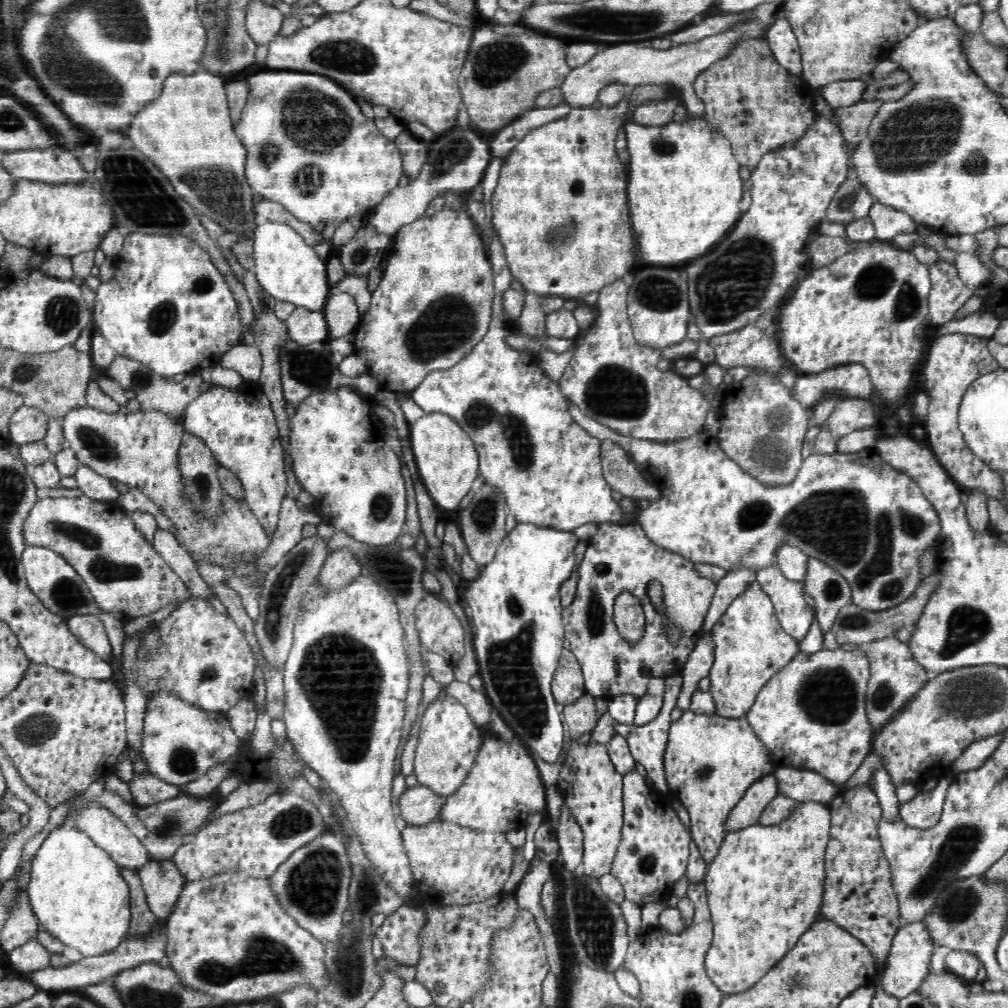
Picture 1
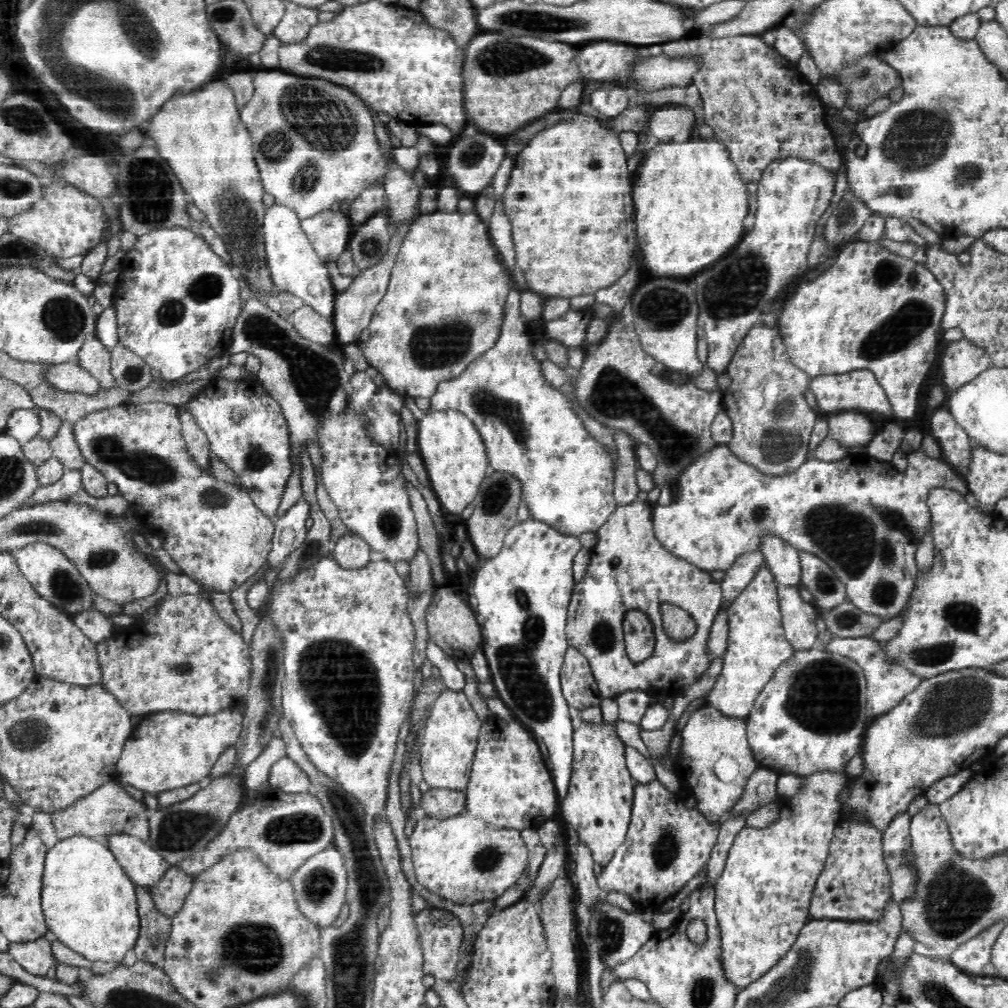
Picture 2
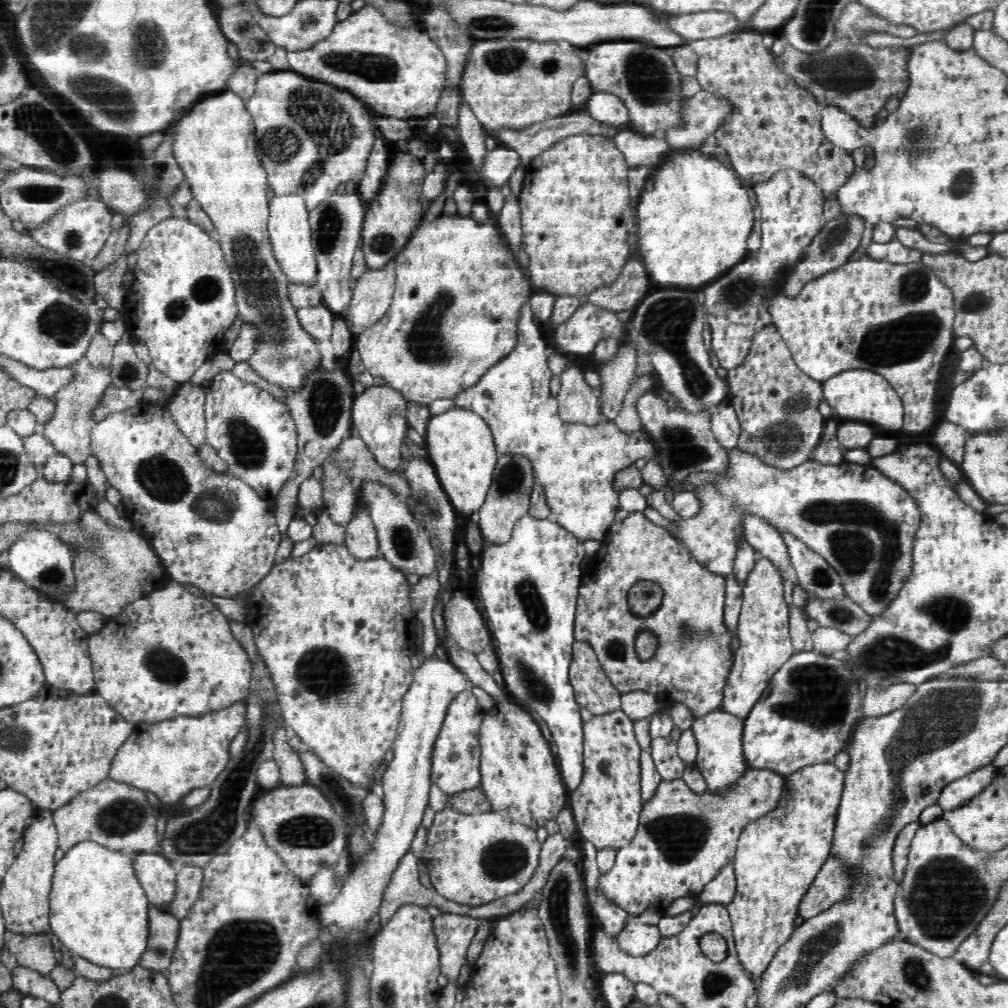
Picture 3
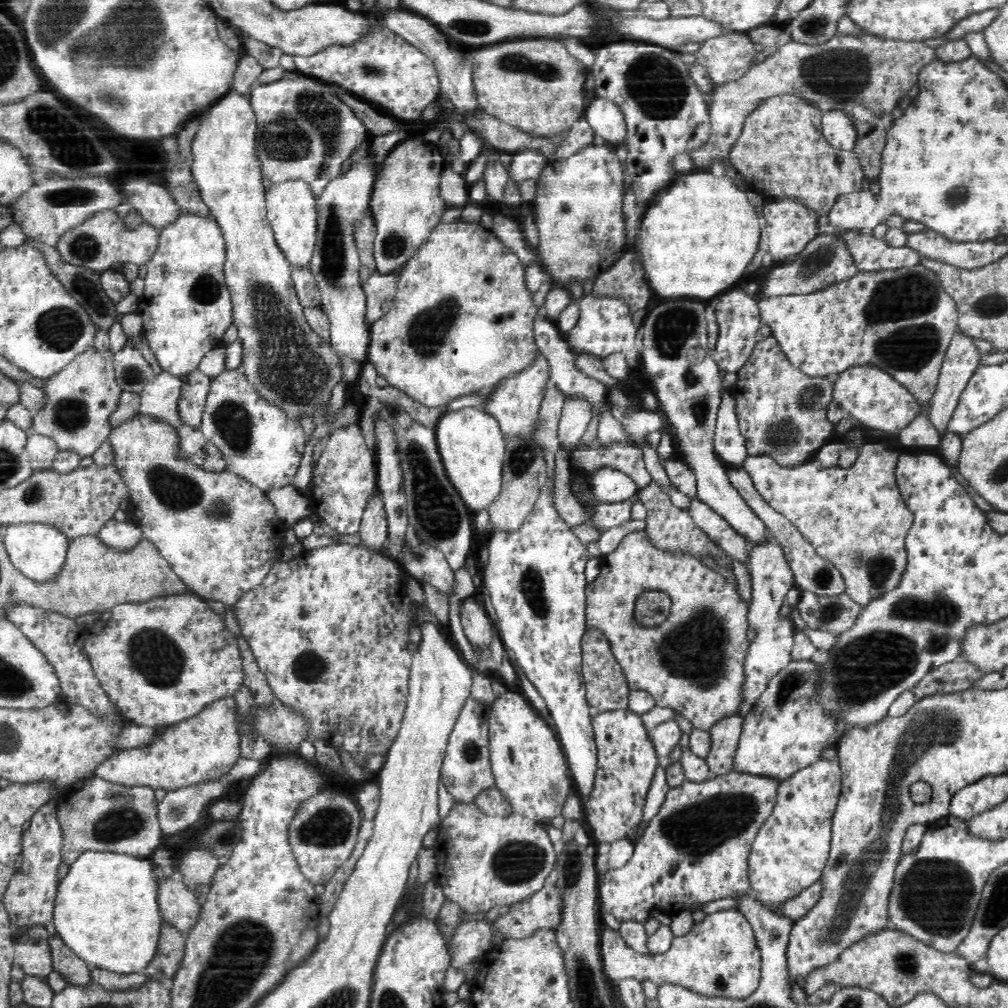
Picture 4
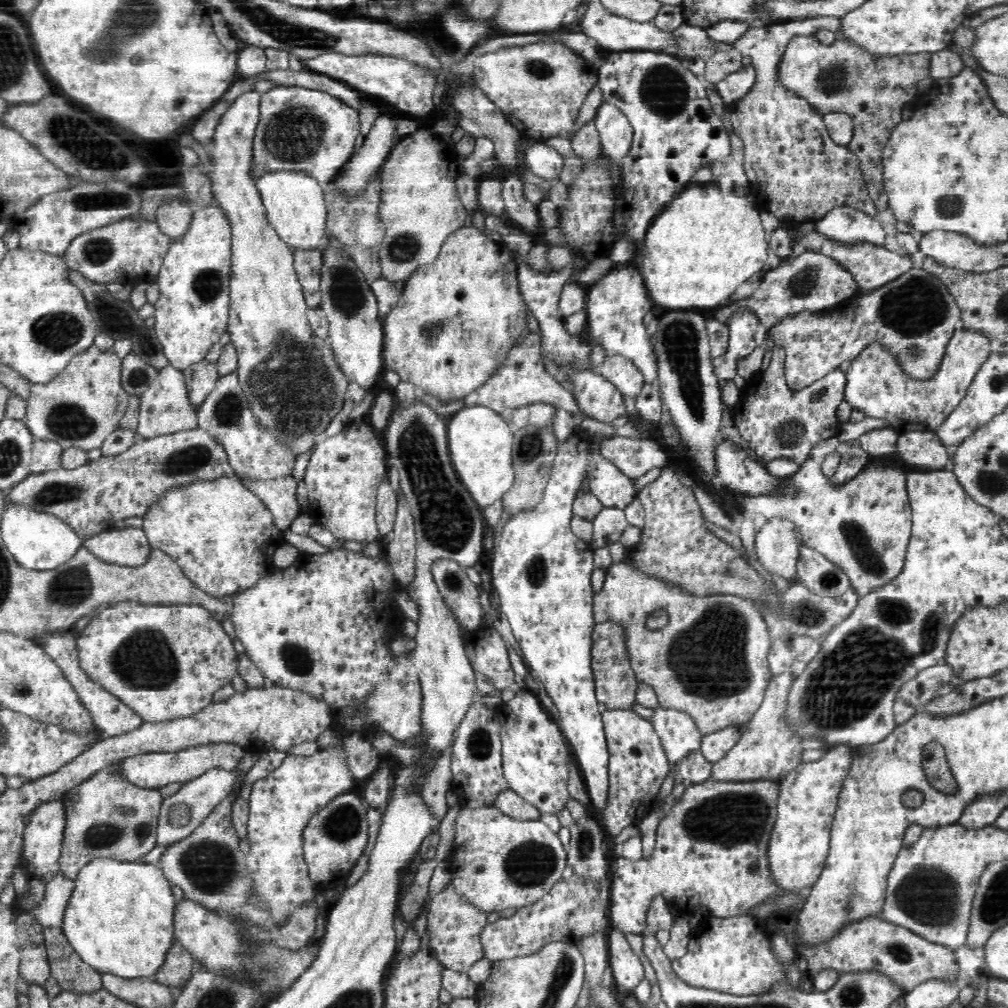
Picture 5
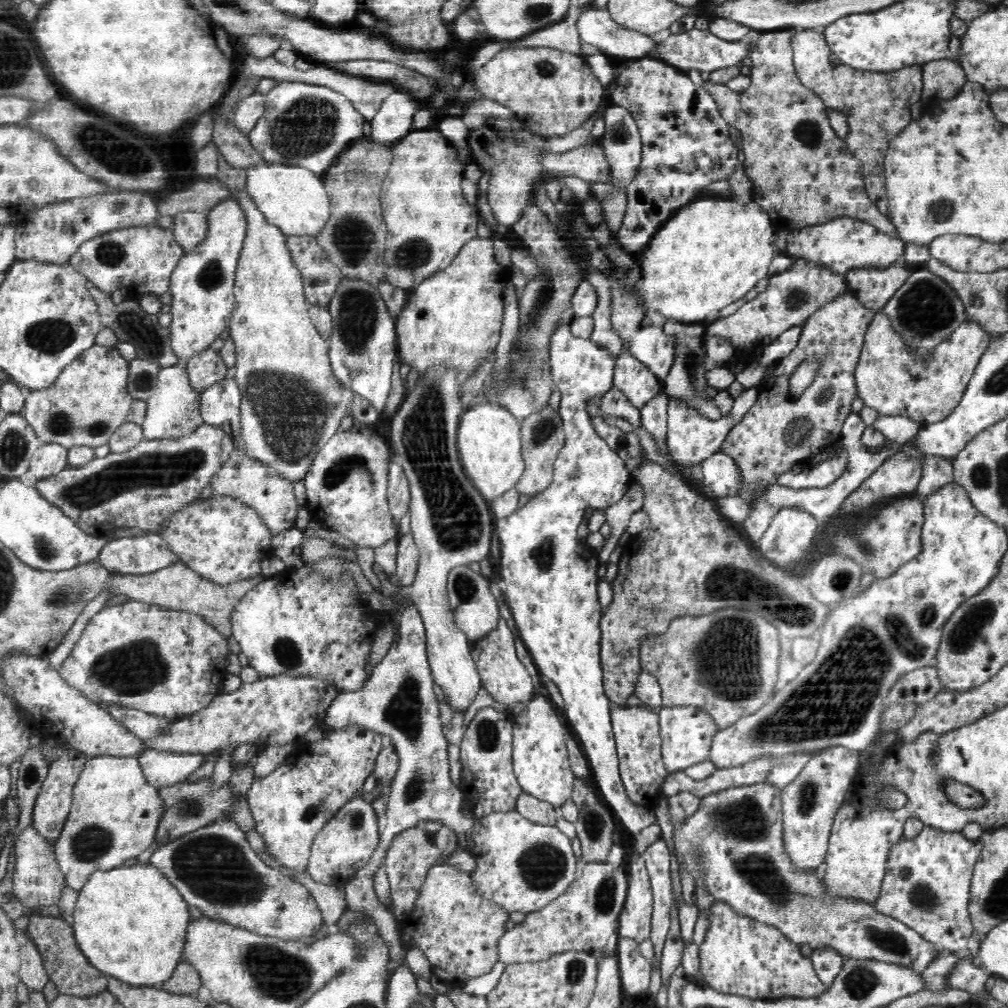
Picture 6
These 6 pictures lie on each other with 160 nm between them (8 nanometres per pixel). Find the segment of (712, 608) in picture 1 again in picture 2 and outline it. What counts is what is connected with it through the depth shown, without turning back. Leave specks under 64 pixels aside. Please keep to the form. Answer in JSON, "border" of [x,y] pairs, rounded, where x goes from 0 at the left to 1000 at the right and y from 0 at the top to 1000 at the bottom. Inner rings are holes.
{"border":[[[754,546],[733,552],[732,556],[720,566],[719,573],[714,577],[717,595],[715,604],[721,604],[725,600],[725,597],[748,574],[753,563],[759,560],[759,554]]]}

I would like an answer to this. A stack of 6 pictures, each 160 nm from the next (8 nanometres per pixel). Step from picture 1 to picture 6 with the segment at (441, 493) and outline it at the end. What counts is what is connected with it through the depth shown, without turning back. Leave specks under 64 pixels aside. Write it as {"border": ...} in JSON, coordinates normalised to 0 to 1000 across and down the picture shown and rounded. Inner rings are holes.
{"border":[[[473,398],[458,413],[453,433],[454,449],[462,473],[482,497],[491,496],[511,484],[521,466],[516,416],[492,399]]]}

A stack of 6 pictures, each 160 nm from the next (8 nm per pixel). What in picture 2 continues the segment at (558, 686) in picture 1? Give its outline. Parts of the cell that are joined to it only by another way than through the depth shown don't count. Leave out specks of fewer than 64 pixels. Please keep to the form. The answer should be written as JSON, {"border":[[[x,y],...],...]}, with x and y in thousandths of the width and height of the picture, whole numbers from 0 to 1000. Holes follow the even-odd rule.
{"border":[[[564,642],[557,661],[557,684],[564,700],[575,704],[594,701],[598,693],[589,675],[583,654],[569,642]]]}

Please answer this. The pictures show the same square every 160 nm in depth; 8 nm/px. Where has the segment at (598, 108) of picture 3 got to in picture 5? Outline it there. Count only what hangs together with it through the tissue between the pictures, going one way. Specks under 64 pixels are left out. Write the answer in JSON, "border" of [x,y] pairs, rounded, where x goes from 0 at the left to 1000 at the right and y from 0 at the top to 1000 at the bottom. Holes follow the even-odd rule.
{"border":[[[599,102],[588,121],[594,129],[597,153],[614,161],[628,143],[628,125],[622,115],[607,103]]]}

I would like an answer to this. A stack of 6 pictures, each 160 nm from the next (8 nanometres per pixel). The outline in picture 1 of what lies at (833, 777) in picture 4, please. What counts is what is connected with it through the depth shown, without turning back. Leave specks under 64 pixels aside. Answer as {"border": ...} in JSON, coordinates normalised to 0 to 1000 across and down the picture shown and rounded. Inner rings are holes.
{"border":[[[797,796],[784,810],[770,818],[750,816],[723,825],[705,853],[697,877],[706,909],[707,938],[700,946],[699,963],[716,987],[733,986],[748,979],[755,970],[775,954],[813,910],[816,876],[819,873],[818,843],[825,819],[824,804],[819,797]]]}

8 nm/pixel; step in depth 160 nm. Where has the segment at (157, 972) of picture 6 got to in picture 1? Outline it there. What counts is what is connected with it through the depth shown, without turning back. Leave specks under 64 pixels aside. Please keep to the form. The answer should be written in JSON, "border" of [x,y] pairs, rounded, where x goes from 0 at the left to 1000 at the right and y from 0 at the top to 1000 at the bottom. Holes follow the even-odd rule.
{"border":[[[63,815],[48,827],[32,853],[32,873],[26,881],[33,906],[47,924],[63,938],[79,944],[82,949],[111,945],[121,937],[129,921],[128,879],[120,868],[119,858],[96,836],[75,819]]]}

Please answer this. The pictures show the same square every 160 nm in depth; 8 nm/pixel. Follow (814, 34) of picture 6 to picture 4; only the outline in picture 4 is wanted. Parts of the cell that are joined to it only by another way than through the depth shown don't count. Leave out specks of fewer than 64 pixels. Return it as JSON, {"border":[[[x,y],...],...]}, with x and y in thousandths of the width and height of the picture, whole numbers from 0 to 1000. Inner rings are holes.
{"border":[[[830,35],[822,42],[804,46],[802,43],[785,41],[776,45],[768,54],[762,56],[757,62],[746,64],[744,69],[732,79],[708,86],[704,94],[703,117],[706,120],[707,133],[704,141],[696,148],[690,149],[686,154],[688,167],[702,169],[709,161],[717,161],[720,157],[723,160],[723,151],[732,135],[736,131],[739,117],[748,110],[756,99],[761,99],[771,94],[782,93],[796,97],[812,110],[818,112],[823,109],[838,111],[848,122],[850,139],[847,151],[856,167],[858,177],[862,181],[871,180],[874,170],[874,157],[879,141],[879,134],[888,118],[884,110],[891,105],[893,97],[901,93],[901,89],[910,82],[914,69],[926,61],[929,57],[929,49],[915,42],[889,42],[873,41],[863,35],[847,37],[844,35]],[[855,104],[865,110],[863,119],[856,121],[849,118],[845,111],[849,105]]]}

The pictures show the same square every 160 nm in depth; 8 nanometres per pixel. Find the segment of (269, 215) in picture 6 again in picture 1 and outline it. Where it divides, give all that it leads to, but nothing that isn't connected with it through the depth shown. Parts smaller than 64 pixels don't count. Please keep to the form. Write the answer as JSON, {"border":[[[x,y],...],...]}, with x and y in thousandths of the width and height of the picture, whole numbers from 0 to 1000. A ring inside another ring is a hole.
{"border":[[[262,219],[252,232],[251,255],[253,273],[260,286],[275,298],[282,298],[310,309],[319,309],[323,299],[330,291],[324,266],[313,252],[312,246],[291,225],[277,221]]]}

